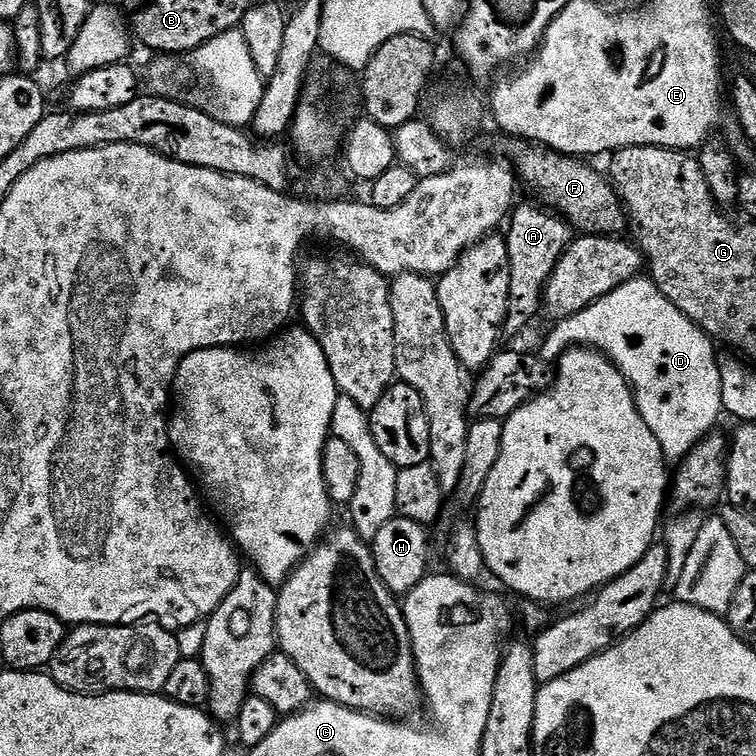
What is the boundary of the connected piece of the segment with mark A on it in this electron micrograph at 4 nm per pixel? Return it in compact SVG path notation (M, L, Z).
M535 203L522 204L511 213L506 224L510 258L510 294L508 295L508 313L502 329L505 337L518 335L536 315L538 317L541 315L544 287L548 284L554 266L558 266L562 254L574 239L573 229L559 215Z

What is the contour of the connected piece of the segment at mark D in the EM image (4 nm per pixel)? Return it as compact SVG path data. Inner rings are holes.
M637 278L610 290L602 298L598 298L586 310L574 314L565 320L557 320L551 325L552 333L544 340L543 355L549 361L559 361L569 348L587 346L597 352L603 352L615 364L617 370L628 380L628 387L636 398L636 405L654 438L658 438L658 446L662 446L665 457L669 461L679 462L684 455L700 443L713 431L716 419L724 412L722 402L722 378L718 370L717 345L650 278Z

